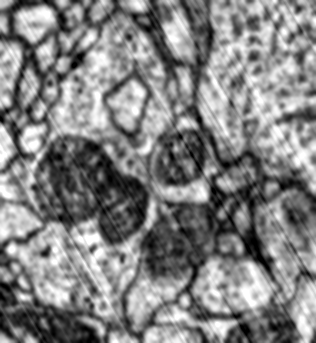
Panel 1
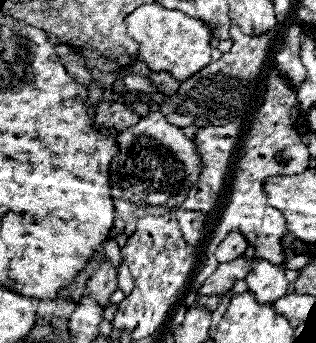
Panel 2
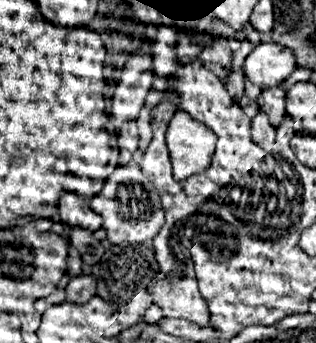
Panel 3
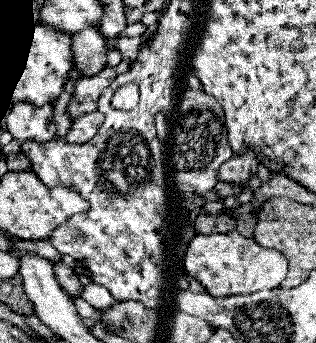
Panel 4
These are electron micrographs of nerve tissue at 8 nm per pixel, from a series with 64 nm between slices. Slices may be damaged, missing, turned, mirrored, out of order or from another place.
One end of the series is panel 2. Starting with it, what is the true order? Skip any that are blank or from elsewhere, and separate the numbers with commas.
2, 4, 1, 3

